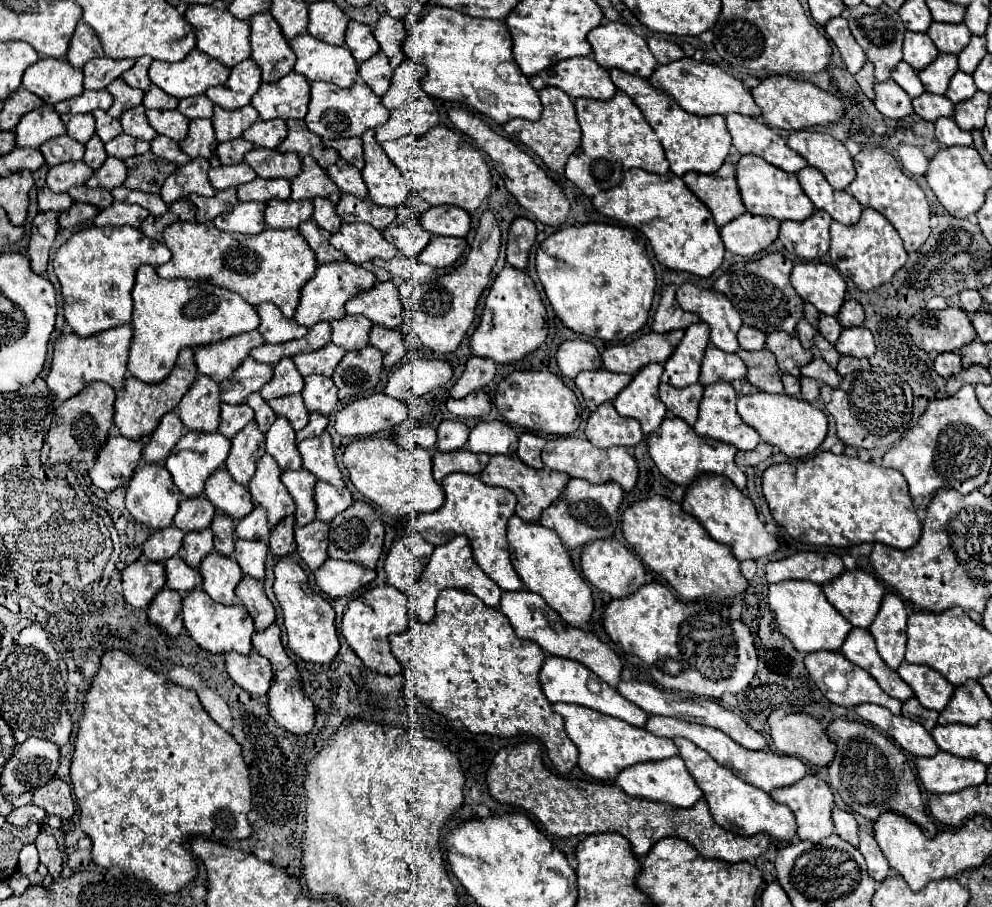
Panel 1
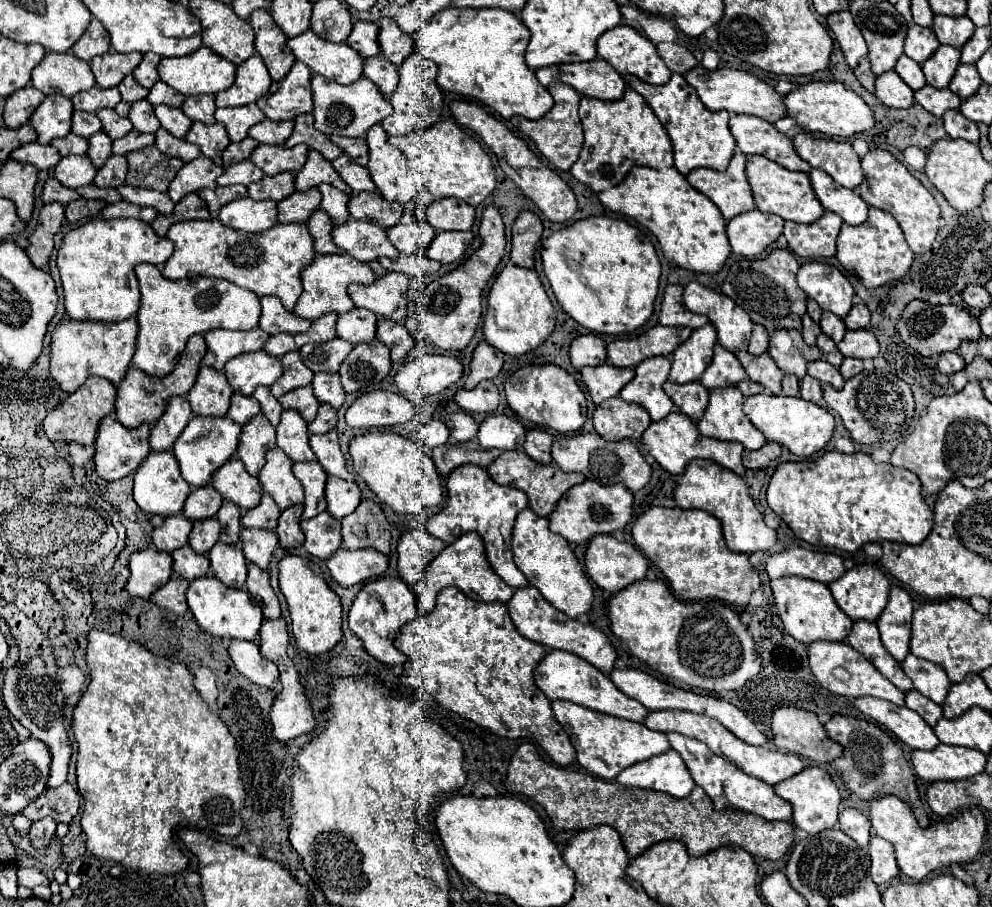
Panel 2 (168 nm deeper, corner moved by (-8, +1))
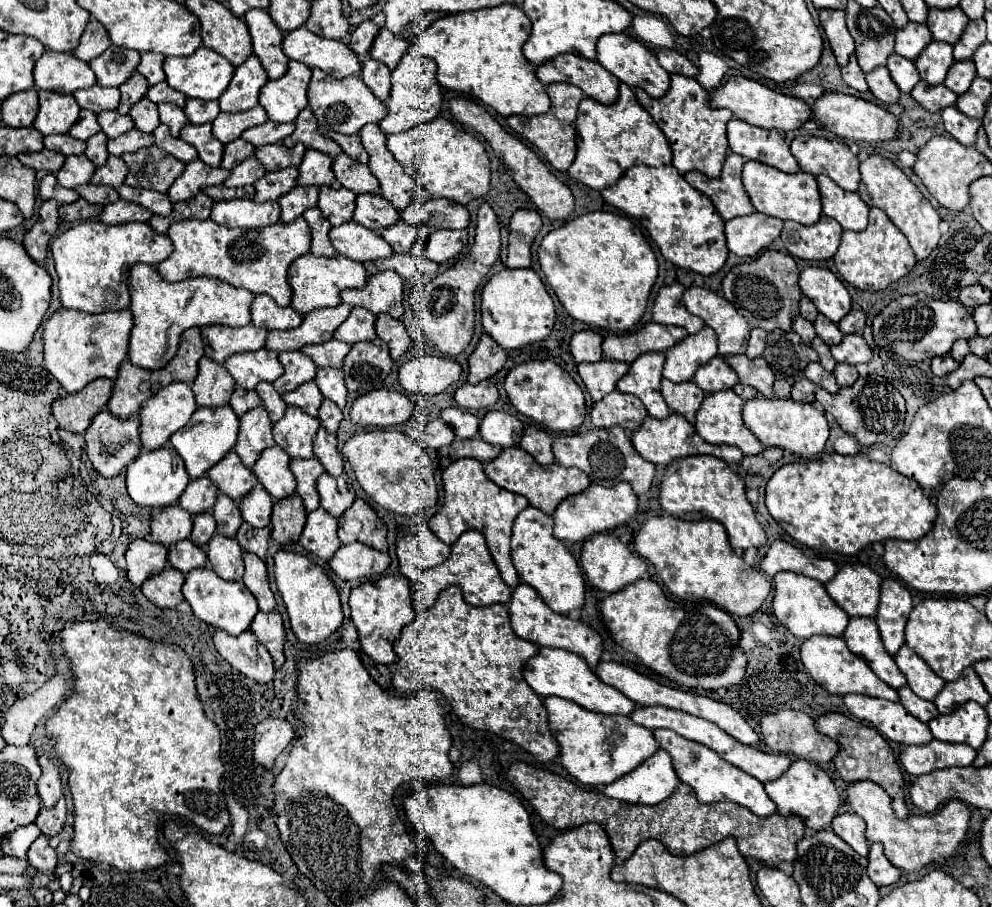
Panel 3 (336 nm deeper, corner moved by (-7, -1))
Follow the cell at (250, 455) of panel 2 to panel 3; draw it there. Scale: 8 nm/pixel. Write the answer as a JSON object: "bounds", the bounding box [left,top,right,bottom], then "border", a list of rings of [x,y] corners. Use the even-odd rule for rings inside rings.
{"bounds":[235,406,275,468],"border":[[[257,406],[239,418],[239,438],[235,444],[235,452],[247,468],[255,464],[255,460],[265,448],[271,448],[275,444],[271,428],[273,422],[269,420],[267,410],[263,406]]]}

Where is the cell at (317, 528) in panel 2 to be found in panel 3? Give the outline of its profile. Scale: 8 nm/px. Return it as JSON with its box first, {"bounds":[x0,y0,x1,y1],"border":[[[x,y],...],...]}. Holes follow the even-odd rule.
{"bounds":[299,508,341,560],"border":[[[323,508],[309,512],[307,524],[299,538],[299,544],[305,550],[309,550],[311,554],[315,554],[323,560],[329,560],[341,546],[341,542],[337,538],[337,520]]]}

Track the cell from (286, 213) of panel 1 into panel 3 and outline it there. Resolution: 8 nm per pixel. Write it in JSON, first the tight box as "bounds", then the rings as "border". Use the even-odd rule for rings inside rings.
{"bounds":[277,186,319,222],"border":[[[295,186],[291,192],[277,200],[281,206],[281,222],[293,222],[307,208],[317,206],[317,198],[319,198],[317,186]]]}

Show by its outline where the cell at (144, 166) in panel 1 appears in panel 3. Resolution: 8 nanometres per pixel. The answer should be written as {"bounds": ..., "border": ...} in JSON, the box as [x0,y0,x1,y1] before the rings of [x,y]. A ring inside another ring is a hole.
{"bounds":[123,146,185,192],"border":[[[157,146],[137,150],[133,154],[123,154],[123,162],[129,172],[125,182],[133,188],[151,188],[157,192],[167,192],[173,180],[183,172],[185,164],[175,160],[169,152]]]}

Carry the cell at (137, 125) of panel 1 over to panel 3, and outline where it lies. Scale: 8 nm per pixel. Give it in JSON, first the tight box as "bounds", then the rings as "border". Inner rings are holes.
{"bounds":[129,98,159,132],"border":[[[141,98],[137,104],[133,104],[129,114],[135,122],[135,128],[141,130],[141,132],[153,132],[159,126],[157,106],[147,98]]]}

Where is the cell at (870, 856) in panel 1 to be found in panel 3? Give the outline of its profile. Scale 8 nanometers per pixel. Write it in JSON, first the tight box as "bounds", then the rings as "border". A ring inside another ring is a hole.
{"bounds":[869,844,901,886],"border":[[[871,844],[869,850],[869,878],[877,884],[877,886],[889,886],[895,884],[901,878],[899,868],[895,868],[883,854],[883,846],[881,844]]]}

